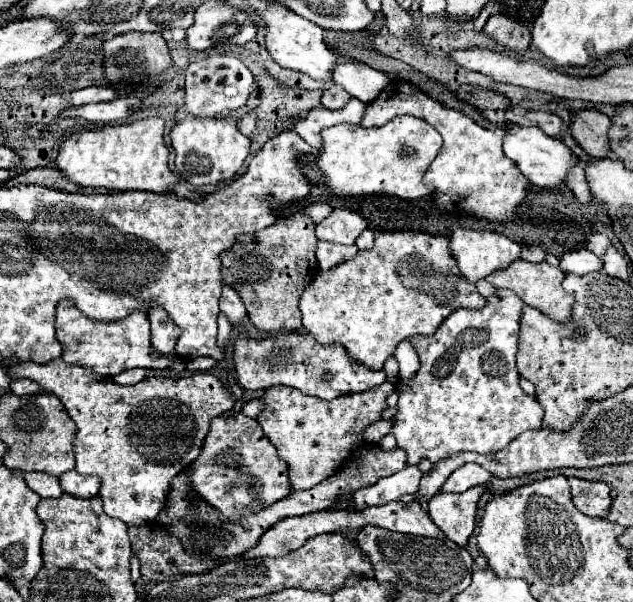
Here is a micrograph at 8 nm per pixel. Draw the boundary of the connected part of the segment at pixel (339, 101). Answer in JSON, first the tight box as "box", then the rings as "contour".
{"box":[321,85,351,109],"contour":[[[329,85],[321,97],[323,107],[327,109],[341,109],[351,99],[351,95],[341,85]]]}

